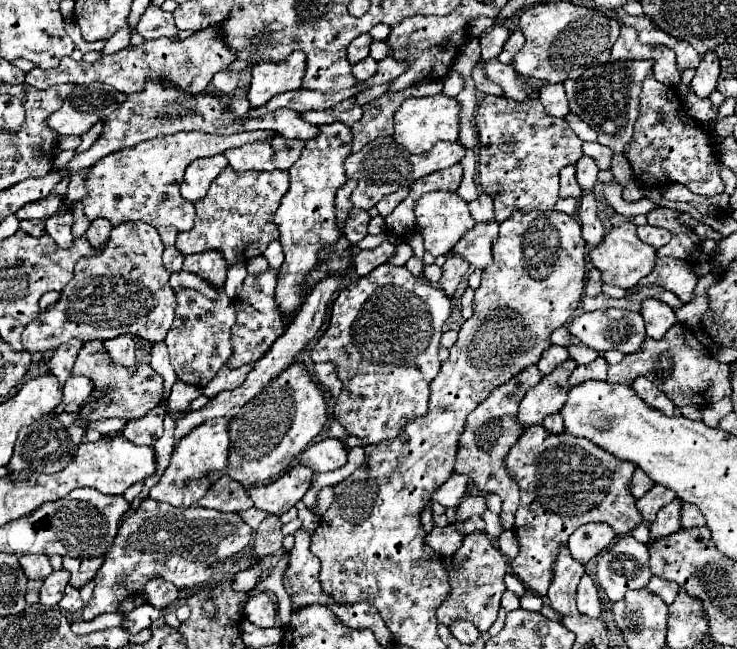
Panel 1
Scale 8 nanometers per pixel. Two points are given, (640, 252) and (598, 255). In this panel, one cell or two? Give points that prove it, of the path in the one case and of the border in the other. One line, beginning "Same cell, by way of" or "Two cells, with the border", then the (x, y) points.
Same cell, by way of (618, 261)

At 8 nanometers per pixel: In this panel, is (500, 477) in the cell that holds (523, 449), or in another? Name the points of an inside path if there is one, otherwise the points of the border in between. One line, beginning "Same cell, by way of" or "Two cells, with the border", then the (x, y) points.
Two cells, with the border (513, 530), (515, 515), (519, 508), (520, 487), (516, 482), (515, 476), (508, 470), (506, 458), (510, 448), (517, 443), (526, 428)

